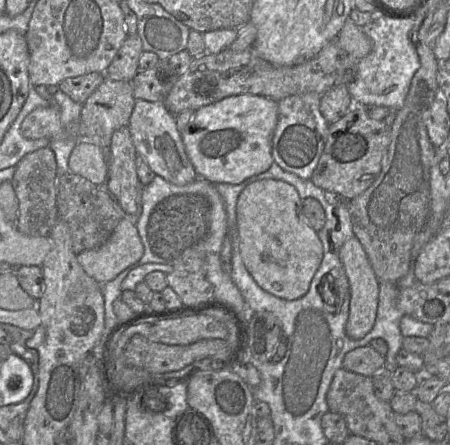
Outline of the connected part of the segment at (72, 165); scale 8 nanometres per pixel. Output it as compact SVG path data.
M78 143L70 154L69 169L96 185L105 184L108 166L103 148L92 143Z

